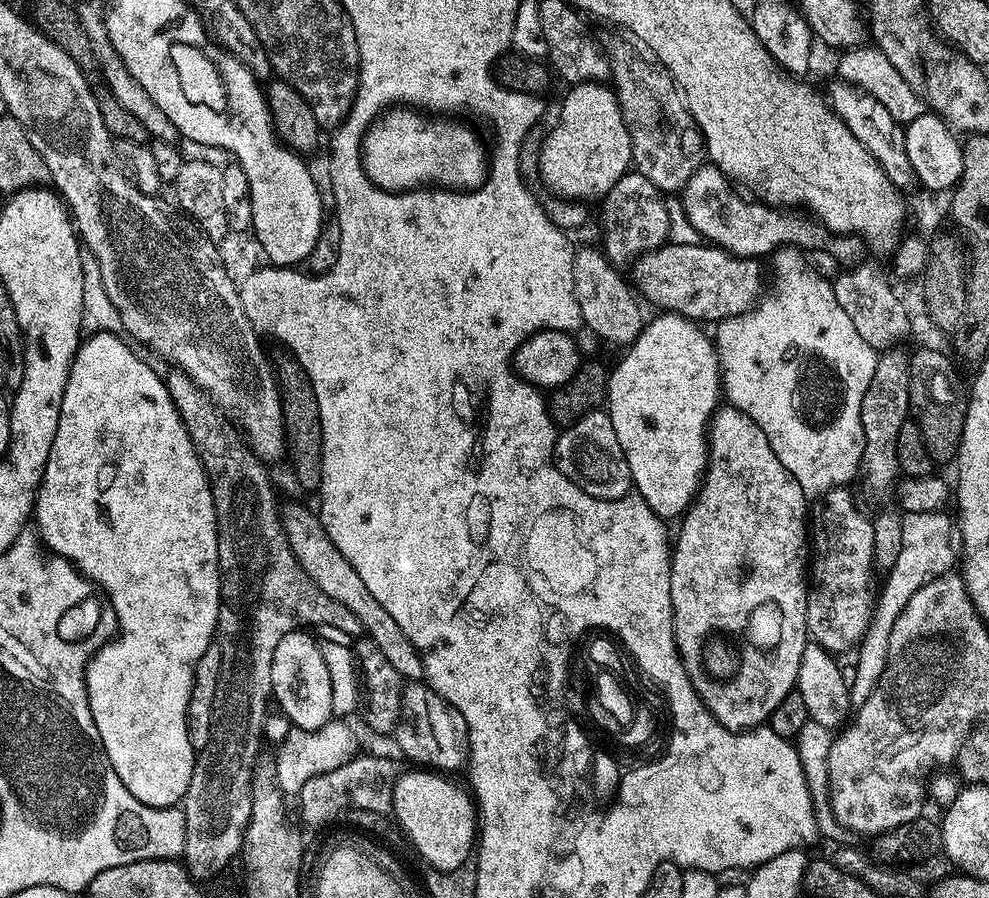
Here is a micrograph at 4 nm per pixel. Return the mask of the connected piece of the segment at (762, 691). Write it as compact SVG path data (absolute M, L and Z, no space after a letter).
M731 406L717 407L708 426L708 467L696 490L696 499L688 505L688 511L679 521L680 533L675 533L670 570L670 602L674 610L676 648L684 663L688 677L696 693L704 701L720 724L733 730L759 728L772 715L774 706L796 688L798 670L802 662L802 650L810 642L808 635L808 585L806 561L810 552L806 541L810 536L810 500L804 495L802 486L786 470L784 463L774 454L764 431L748 417L748 413Z

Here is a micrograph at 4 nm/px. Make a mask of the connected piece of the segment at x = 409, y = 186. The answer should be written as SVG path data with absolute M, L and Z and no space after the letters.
M392 106L381 111L364 133L360 145L360 160L364 164L364 173L386 192L411 192L425 186L435 186L440 190L479 188L488 178L490 156L486 148L484 152L484 144L476 137L475 130L459 124L456 120L427 120L422 113L424 112L412 106Z

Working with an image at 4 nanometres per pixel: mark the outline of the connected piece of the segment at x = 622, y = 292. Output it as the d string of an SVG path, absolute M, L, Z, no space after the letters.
M599 247L579 249L574 258L572 280L576 286L578 306L582 310L583 327L589 328L594 335L601 336L612 344L631 346L644 329L646 316L640 313L641 301L637 293L625 277L625 281L620 277L619 270Z

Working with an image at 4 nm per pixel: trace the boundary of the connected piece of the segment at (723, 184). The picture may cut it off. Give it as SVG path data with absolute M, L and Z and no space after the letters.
M706 162L694 172L690 179L684 184L680 192L680 201L686 218L690 224L698 230L700 236L709 243L731 252L733 256L740 256L744 259L763 259L772 255L778 248L783 246L797 247L801 250L808 250L811 244L824 244L828 250L835 248L861 248L865 247L864 240L852 233L835 233L829 231L824 224L810 216L798 218L796 214L790 219L778 213L777 209L757 200L746 200L744 197L734 194L735 187L723 171L715 164Z

